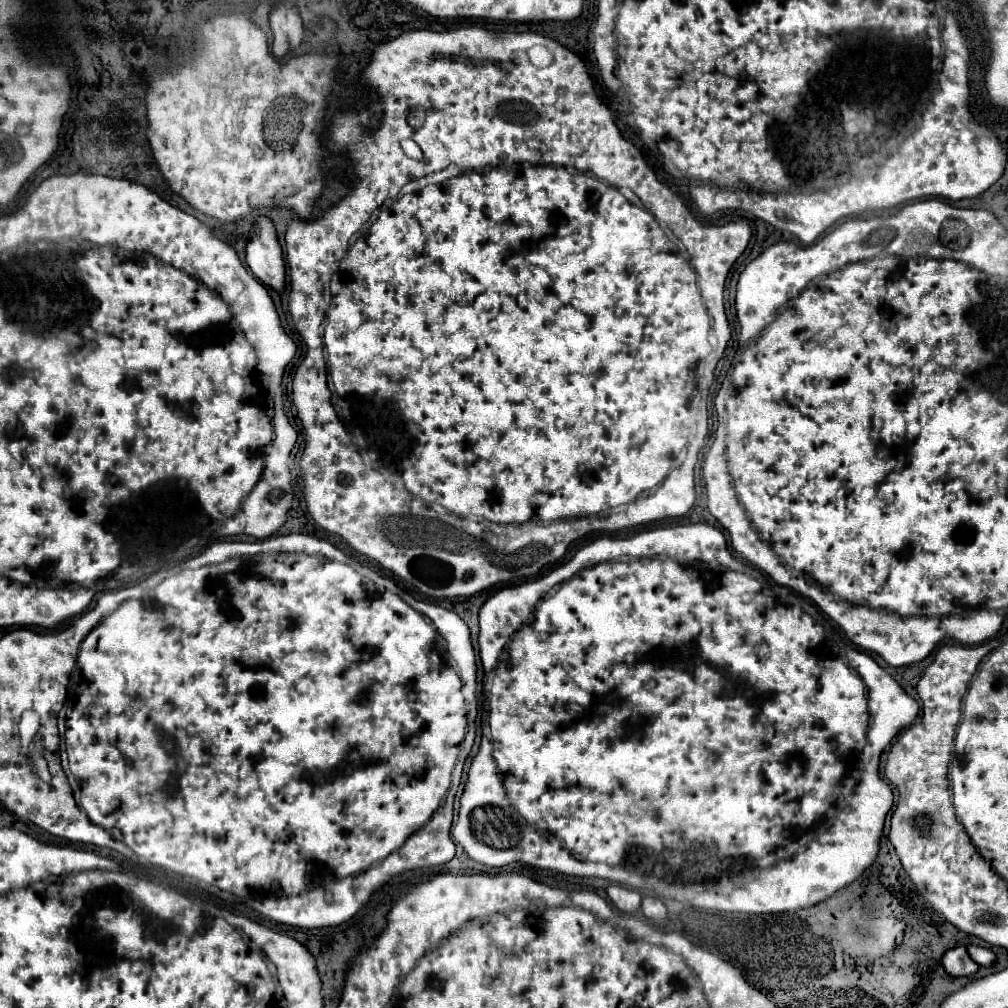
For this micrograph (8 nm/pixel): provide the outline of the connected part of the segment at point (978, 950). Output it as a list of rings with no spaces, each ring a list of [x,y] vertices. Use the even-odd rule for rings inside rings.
[[[968,946],[968,954],[970,954],[972,960],[974,960],[976,964],[980,964],[980,966],[992,966],[994,960],[996,960],[994,952],[988,950],[988,948],[982,948],[982,946]]]

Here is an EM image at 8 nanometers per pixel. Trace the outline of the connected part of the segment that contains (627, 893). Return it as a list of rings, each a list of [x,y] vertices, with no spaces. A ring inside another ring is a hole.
[[[612,884],[608,888],[608,898],[614,902],[614,906],[620,910],[620,912],[626,912],[626,914],[634,914],[640,904],[642,904],[642,896],[634,890],[626,890],[622,886],[616,886]]]

